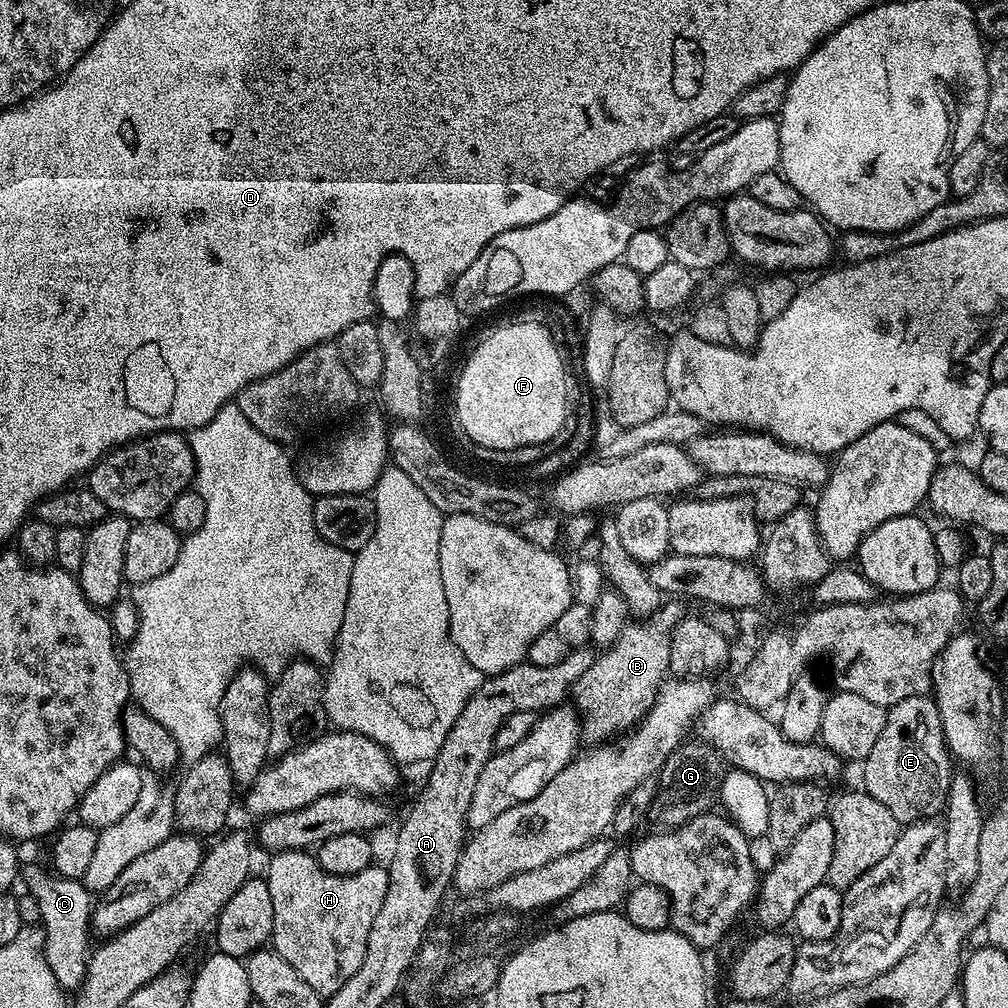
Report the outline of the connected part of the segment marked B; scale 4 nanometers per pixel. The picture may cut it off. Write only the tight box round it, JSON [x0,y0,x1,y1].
[570,598,686,742]

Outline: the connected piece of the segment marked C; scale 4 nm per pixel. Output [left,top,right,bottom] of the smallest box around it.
[20,863,94,990]

